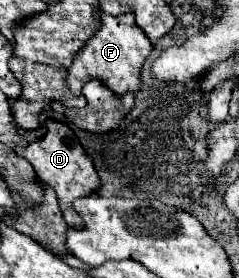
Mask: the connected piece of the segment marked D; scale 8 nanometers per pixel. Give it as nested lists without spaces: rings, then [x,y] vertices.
[[[47,121],[47,135],[41,141],[29,143],[29,147],[23,149],[21,153],[23,153],[23,159],[27,159],[33,165],[39,181],[55,189],[67,225],[69,227],[81,227],[81,217],[73,209],[73,201],[79,197],[95,193],[97,187],[101,185],[101,181],[99,181],[99,175],[93,167],[93,161],[85,155],[85,149],[81,147],[75,133],[63,123]]]

